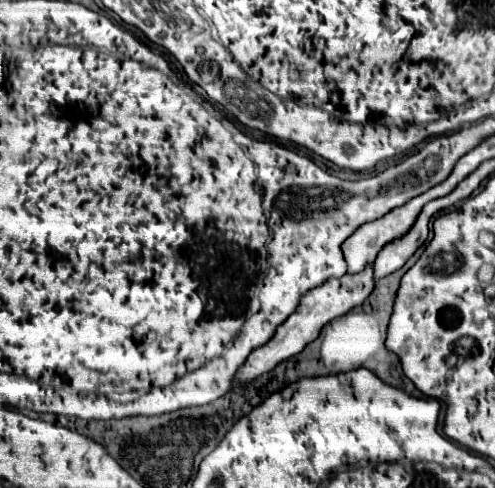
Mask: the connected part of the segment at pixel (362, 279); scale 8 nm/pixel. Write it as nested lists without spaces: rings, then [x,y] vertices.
[[[372,265],[366,267],[362,273],[358,273],[358,277],[350,277],[348,273],[340,279],[330,279],[324,285],[312,289],[312,293],[304,295],[298,309],[286,319],[286,323],[282,323],[282,327],[278,327],[276,335],[260,349],[256,349],[250,357],[248,363],[242,367],[242,373],[238,373],[238,383],[248,383],[252,379],[256,379],[262,373],[272,371],[282,359],[288,359],[296,353],[300,353],[310,341],[314,341],[320,333],[320,329],[330,323],[336,317],[346,315],[350,309],[358,307],[364,303],[364,299],[372,293],[374,289],[374,279],[372,279]]]

